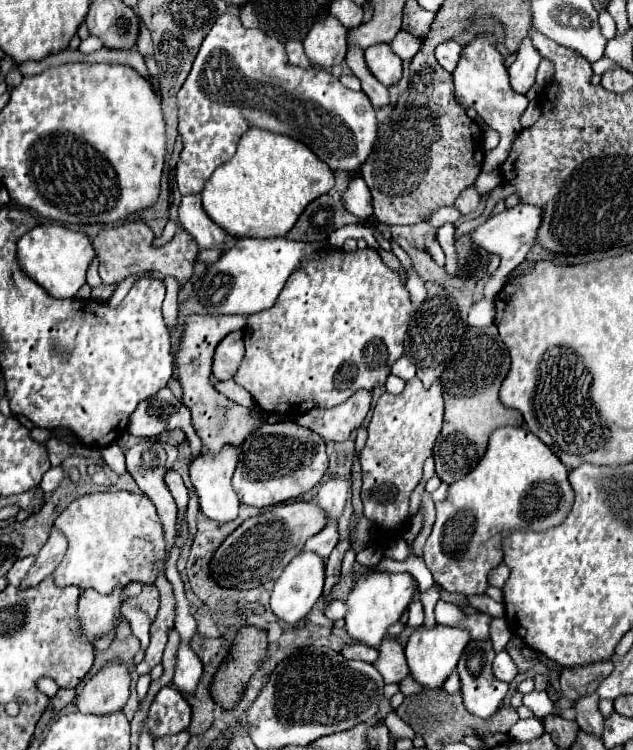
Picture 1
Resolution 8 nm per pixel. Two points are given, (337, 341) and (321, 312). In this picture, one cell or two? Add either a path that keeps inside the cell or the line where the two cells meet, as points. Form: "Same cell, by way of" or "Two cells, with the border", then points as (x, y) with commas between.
Same cell, by way of (332, 339)

